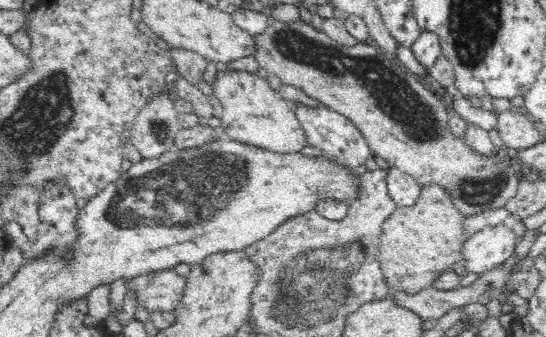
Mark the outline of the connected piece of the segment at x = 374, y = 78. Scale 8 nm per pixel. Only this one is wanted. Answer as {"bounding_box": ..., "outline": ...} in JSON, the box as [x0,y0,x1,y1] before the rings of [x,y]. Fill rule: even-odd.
{"bounding_box":[253,18,520,215],"outline":[[[270,18],[267,30],[260,34],[253,35],[253,40],[257,42],[257,53],[255,53],[254,57],[258,65],[265,69],[269,75],[272,74],[277,76],[281,80],[282,85],[293,87],[303,92],[303,94],[307,94],[309,98],[317,100],[320,105],[323,105],[331,111],[340,113],[343,117],[352,121],[352,124],[361,132],[365,143],[367,143],[372,153],[381,156],[387,161],[390,167],[394,167],[407,175],[413,176],[413,179],[415,179],[420,186],[438,185],[442,187],[449,196],[451,203],[453,203],[453,205],[464,215],[473,215],[493,208],[505,208],[505,203],[507,203],[509,199],[513,199],[513,196],[517,195],[517,191],[519,191],[520,172],[518,171],[518,166],[509,155],[506,155],[505,152],[495,152],[489,156],[485,156],[485,154],[471,148],[467,144],[465,136],[455,136],[455,133],[451,130],[451,126],[449,126],[448,102],[440,100],[440,98],[431,93],[431,91],[424,89],[423,85],[419,83],[418,77],[413,74],[411,70],[400,65],[393,57],[385,52],[378,50],[372,42],[357,43],[354,46],[341,45],[331,39],[331,37],[322,30],[314,29],[310,23],[306,23],[300,18],[296,21],[289,21],[288,23]]]}

